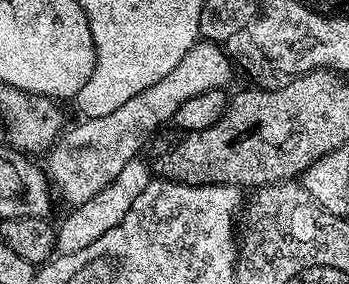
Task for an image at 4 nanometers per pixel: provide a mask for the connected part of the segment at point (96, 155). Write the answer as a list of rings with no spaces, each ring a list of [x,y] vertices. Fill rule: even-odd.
[[[197,42],[178,62],[178,66],[150,86],[142,94],[130,98],[114,114],[106,114],[102,118],[81,119],[67,129],[60,139],[52,145],[47,153],[46,171],[48,179],[55,191],[71,206],[79,206],[90,202],[99,192],[106,190],[122,174],[130,161],[141,155],[144,143],[152,136],[152,131],[159,124],[164,124],[175,117],[178,106],[186,102],[186,98],[194,98],[198,94],[206,94],[206,90],[215,88],[227,89],[232,80],[233,61],[229,53],[219,44]]]

